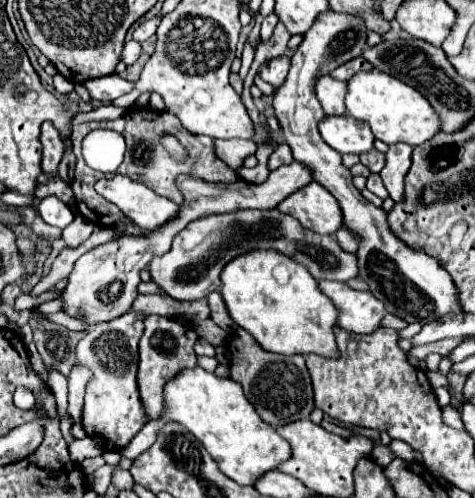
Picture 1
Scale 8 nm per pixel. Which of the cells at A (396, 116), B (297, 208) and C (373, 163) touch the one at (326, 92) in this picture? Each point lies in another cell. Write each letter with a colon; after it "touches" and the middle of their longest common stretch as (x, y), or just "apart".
A: touches (344, 97)
B: apart
C: apart

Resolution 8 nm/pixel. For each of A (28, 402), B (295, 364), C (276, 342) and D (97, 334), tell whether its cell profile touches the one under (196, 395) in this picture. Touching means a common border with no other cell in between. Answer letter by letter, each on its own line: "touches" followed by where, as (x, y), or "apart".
A: apart
B: touches (252, 404)
C: apart
D: touches (134, 436)

